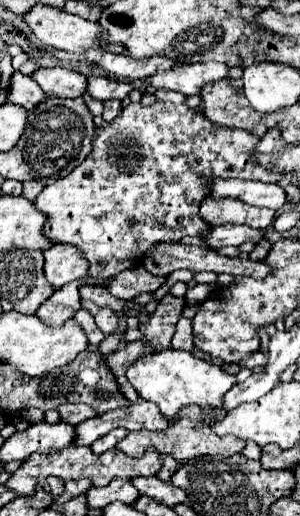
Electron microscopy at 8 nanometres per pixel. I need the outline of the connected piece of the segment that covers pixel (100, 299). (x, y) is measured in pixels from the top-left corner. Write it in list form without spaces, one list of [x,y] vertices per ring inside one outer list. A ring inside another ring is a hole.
[[[82,286],[80,288],[80,296],[82,296],[82,300],[90,300],[90,302],[94,302],[98,306],[106,306],[106,308],[110,308],[114,312],[122,312],[122,306],[129,307],[135,311],[140,311],[144,307],[143,305],[135,305],[132,301],[114,298],[104,286],[100,286],[100,288],[98,286]]]

